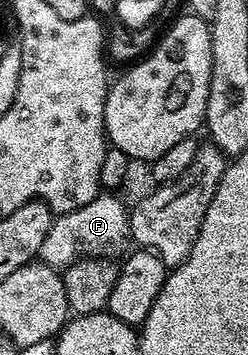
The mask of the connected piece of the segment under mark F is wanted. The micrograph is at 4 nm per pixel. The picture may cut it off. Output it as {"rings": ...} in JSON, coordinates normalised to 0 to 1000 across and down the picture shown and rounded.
{"rings":[[[407,546],[375,558],[375,569],[327,580],[327,592],[226,606],[210,617],[198,659],[181,659],[181,682],[165,693],[153,730],[202,755],[250,761],[298,744],[306,732],[448,715],[431,710],[464,710],[496,685],[516,685],[528,662],[520,586],[464,552],[476,549]]]}

